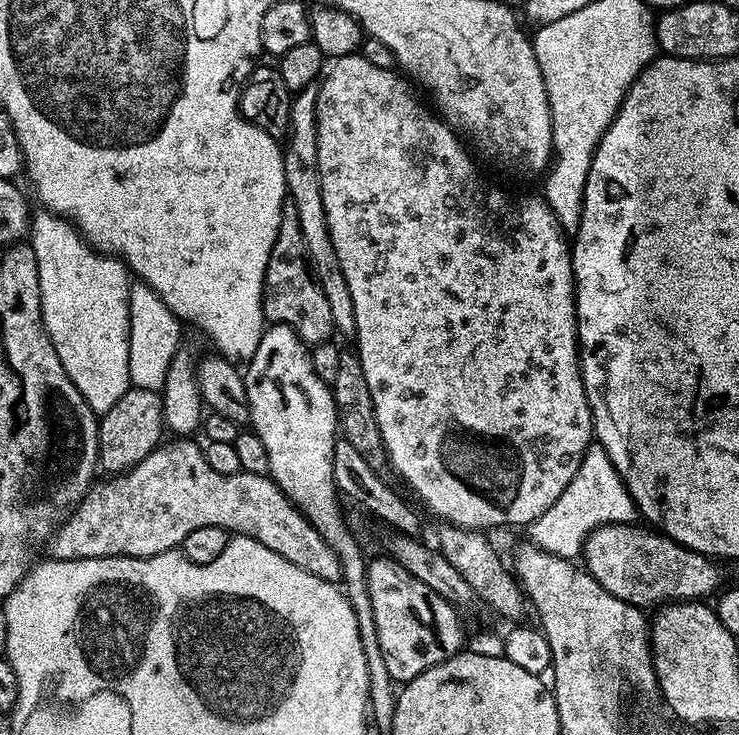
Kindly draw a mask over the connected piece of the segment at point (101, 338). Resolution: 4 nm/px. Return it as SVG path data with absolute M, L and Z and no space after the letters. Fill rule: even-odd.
M40 206L30 216L30 246L38 262L38 282L40 283L40 305L44 329L58 350L58 358L74 386L86 398L93 412L103 414L114 406L118 395L116 388L116 304L128 303L130 269L123 259L111 254L97 252L76 228L76 225L54 214L49 208Z

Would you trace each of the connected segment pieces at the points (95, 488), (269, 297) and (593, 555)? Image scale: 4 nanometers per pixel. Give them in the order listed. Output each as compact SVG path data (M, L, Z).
M176 438L168 444L161 443L142 462L138 462L127 472L108 478L105 484L93 483L84 499L69 511L65 521L56 529L51 541L51 555L57 560L81 560L82 558L106 558L107 556L153 556L171 552L183 545L186 534L199 530L201 526L222 526L230 534L249 536L262 546L282 554L286 562L294 562L302 570L322 578L326 582L339 585L342 580L338 554L326 546L322 534L314 530L304 513L289 500L272 481L271 476L259 476L240 471L238 474L218 474L206 462L204 449L192 438Z
M286 202L282 206L282 222L278 226L278 238L274 238L274 250L270 250L270 262L264 275L264 320L268 324L285 324L300 335L309 346L325 343L333 335L330 302L322 294L322 286L312 275L308 262L306 242L302 242L302 225L298 223L298 210Z
M639 523L607 524L588 535L584 543L583 559L588 559L586 570L610 594L622 598L622 602L630 602L637 606L644 604L663 605L665 602L700 602L711 597L721 587L720 572L715 568L713 561L695 548L684 548L679 542L653 530L651 527L639 528Z

